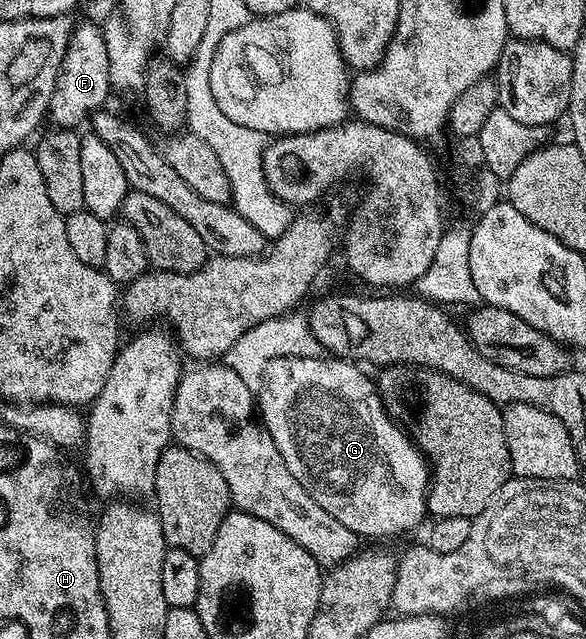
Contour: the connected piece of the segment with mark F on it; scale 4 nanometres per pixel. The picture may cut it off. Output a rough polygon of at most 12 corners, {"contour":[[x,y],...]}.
{"contour":[[103,28],[71,32],[47,106],[79,129],[113,95]]}

